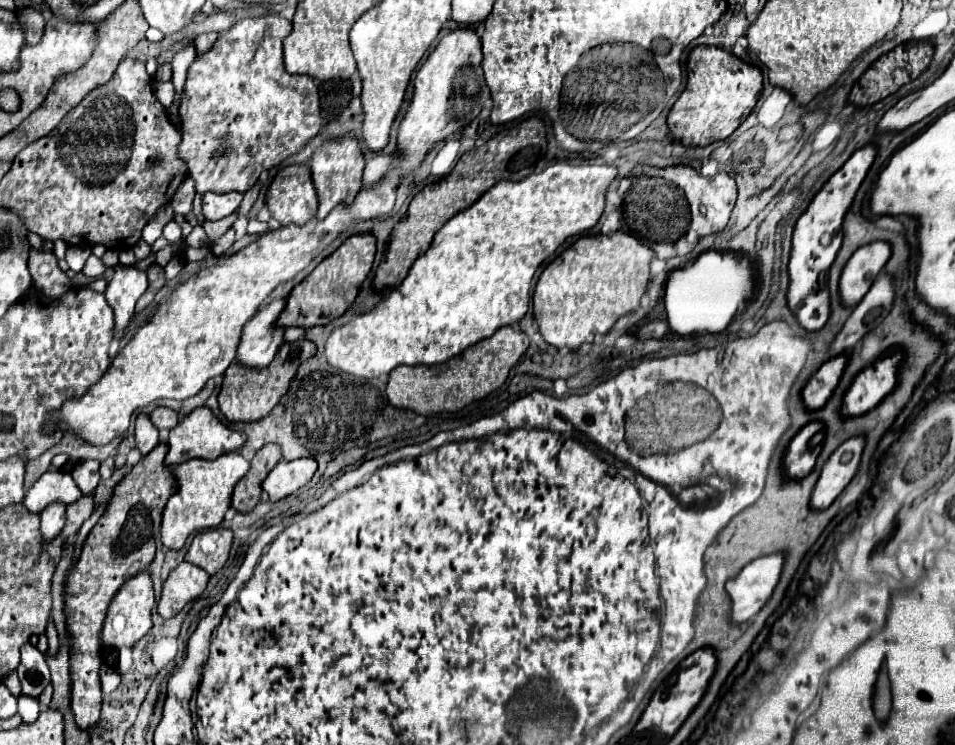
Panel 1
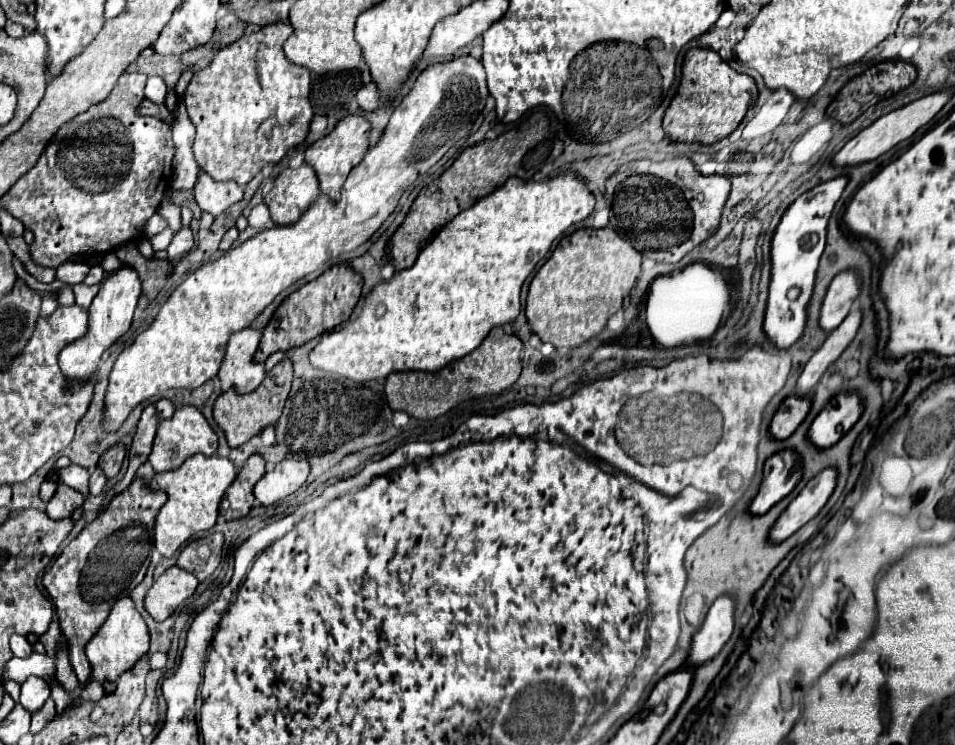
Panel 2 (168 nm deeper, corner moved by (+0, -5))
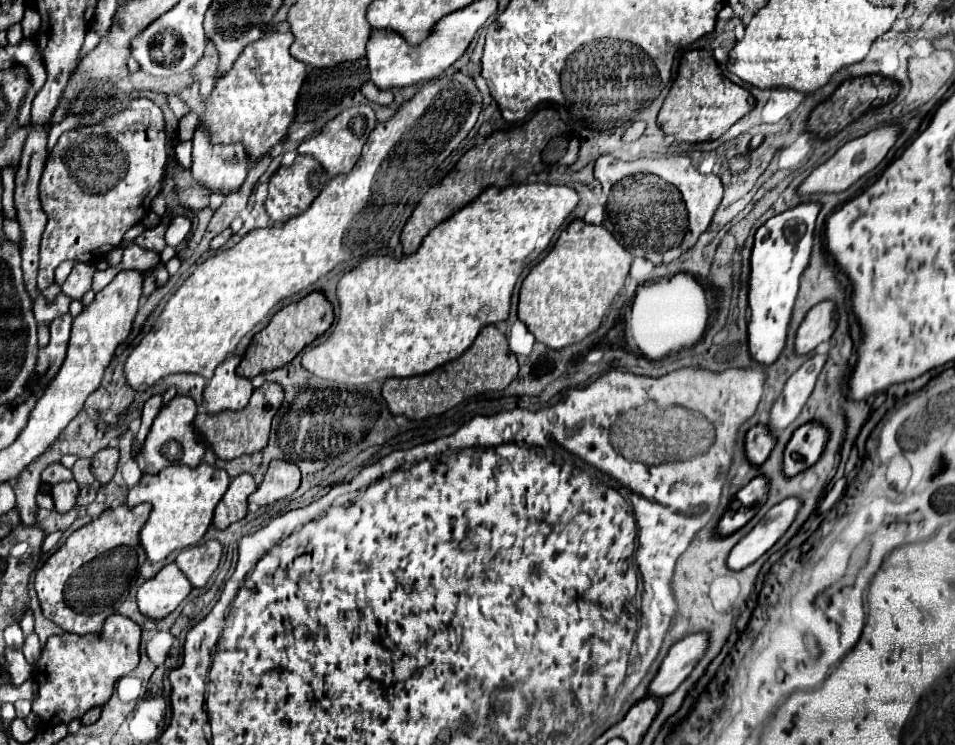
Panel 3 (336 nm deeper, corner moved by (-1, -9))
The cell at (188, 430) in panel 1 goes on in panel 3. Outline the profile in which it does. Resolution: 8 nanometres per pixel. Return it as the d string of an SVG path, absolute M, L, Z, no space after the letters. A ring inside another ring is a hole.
M176 395L170 403L164 403L148 431L148 437L144 439L140 453L136 455L138 467L150 475L158 475L164 467L168 467L172 463L176 463L176 465L184 463L188 467L196 467L206 451L206 445L200 443L200 437L196 435L196 431L192 427L194 417L196 417L196 403L192 397ZM182 443L184 443L184 451L182 451Z

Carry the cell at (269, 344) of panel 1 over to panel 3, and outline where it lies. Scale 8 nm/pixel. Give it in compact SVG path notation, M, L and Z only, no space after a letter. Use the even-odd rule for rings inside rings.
M230 355L226 363L216 367L216 373L206 385L202 399L208 415L216 415L220 411L238 411L248 405L254 387L250 379L242 379L236 373L240 359L240 355Z

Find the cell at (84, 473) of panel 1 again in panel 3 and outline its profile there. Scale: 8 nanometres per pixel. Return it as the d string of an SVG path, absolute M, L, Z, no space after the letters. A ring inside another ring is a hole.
M50 463L44 471L42 471L42 481L48 483L48 485L56 485L60 481L66 481L72 477L72 471L66 469L62 463Z

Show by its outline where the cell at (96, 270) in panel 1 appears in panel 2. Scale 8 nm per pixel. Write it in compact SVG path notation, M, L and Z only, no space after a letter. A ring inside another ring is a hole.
M65 261L61 267L57 267L57 279L67 283L67 285L75 285L75 283L81 283L87 273L89 273L89 265L87 263L69 263Z

